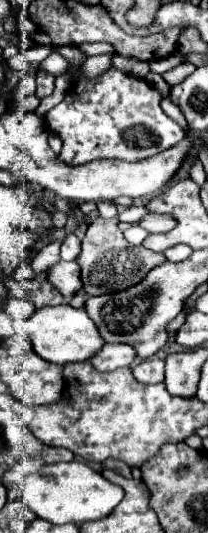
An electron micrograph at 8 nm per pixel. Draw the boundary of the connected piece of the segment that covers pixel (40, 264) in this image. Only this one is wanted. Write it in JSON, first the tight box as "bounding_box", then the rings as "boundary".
{"bounding_box":[30,241,62,277],"boundary":[[[52,241],[52,243],[48,243],[48,245],[46,245],[44,249],[40,249],[38,255],[32,259],[30,267],[32,267],[32,271],[34,271],[38,277],[40,277],[40,273],[46,271],[50,265],[54,265],[54,263],[60,261],[60,255],[58,255],[60,243],[62,243],[62,241]]]}

